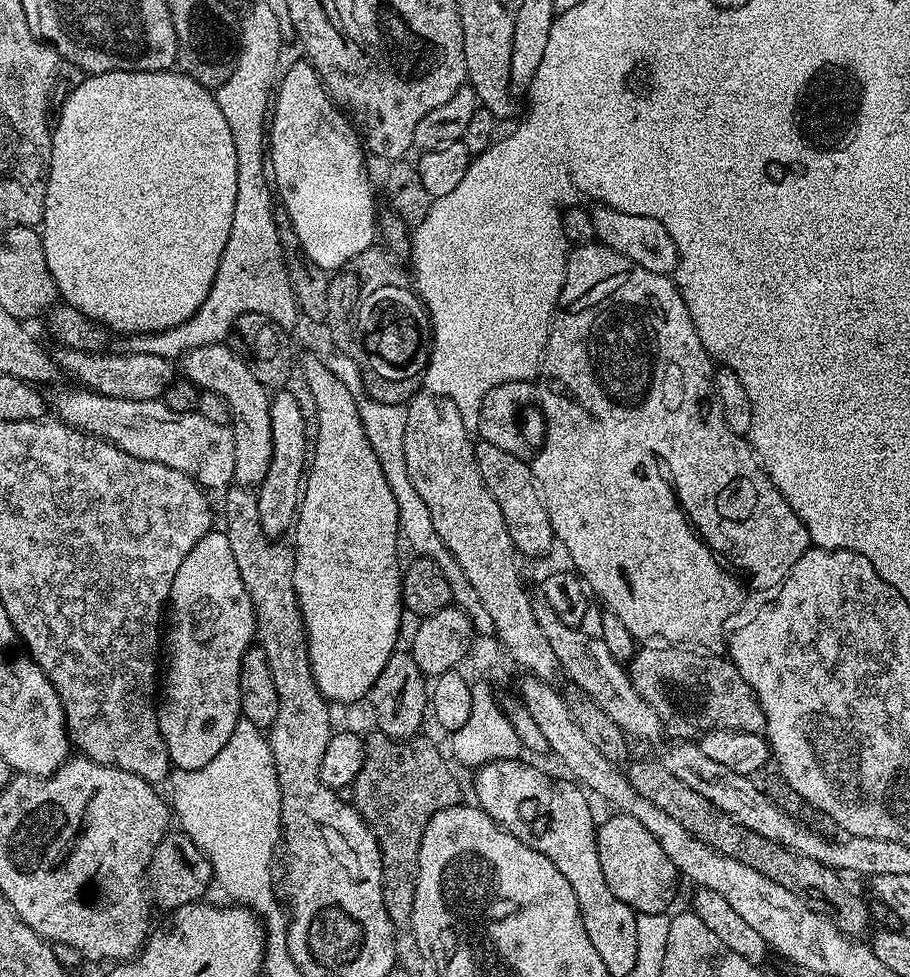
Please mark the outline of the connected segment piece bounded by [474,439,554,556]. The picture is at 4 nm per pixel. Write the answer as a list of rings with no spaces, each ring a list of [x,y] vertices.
[[[477,439],[474,447],[482,482],[488,487],[494,502],[498,502],[502,510],[506,530],[517,553],[524,555],[525,552],[528,556],[540,556],[543,552],[550,551],[552,544],[554,545],[552,523],[544,505],[544,497],[541,496],[537,482],[532,477],[531,463],[525,457],[506,453],[501,447],[491,445],[482,439]]]

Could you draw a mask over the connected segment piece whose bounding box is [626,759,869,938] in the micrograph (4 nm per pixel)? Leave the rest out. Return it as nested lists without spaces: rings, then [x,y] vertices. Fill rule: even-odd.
[[[655,759],[634,760],[627,765],[626,775],[634,790],[638,790],[638,794],[642,794],[646,802],[654,802],[654,806],[670,814],[670,818],[674,818],[675,821],[682,822],[682,826],[686,826],[690,834],[706,842],[716,852],[726,854],[726,858],[743,862],[745,866],[758,870],[758,874],[766,874],[770,882],[778,882],[778,886],[786,886],[786,890],[809,901],[821,900],[822,903],[829,904],[836,911],[834,913],[836,925],[848,936],[860,938],[863,937],[864,931],[865,933],[869,931],[868,908],[864,905],[863,898],[855,896],[844,885],[845,877],[837,869],[822,866],[822,862],[814,862],[814,858],[808,858],[806,854],[800,854],[778,842],[772,842],[770,838],[764,838],[762,834],[756,834],[749,827],[742,826],[742,822],[734,822],[730,814],[718,810],[718,806],[702,798],[698,790],[690,790],[690,786],[682,782],[682,778],[674,778],[674,774],[670,774],[670,770],[666,770]]]

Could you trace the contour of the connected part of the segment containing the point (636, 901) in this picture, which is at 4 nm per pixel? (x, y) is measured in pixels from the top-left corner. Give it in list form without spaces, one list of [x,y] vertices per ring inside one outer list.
[[[613,813],[604,824],[597,827],[597,848],[599,850],[599,864],[602,866],[603,877],[606,878],[608,889],[622,902],[626,902],[633,911],[639,915],[643,914],[660,914],[666,911],[672,904],[680,875],[674,862],[667,857],[654,838],[654,834],[638,818],[633,818],[624,813]]]

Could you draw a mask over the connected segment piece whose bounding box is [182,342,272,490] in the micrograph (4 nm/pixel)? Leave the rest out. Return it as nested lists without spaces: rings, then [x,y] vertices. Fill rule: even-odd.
[[[221,342],[219,344],[207,344],[206,346],[198,346],[197,348],[192,348],[188,352],[184,353],[182,357],[182,365],[184,364],[184,372],[182,372],[183,379],[191,382],[191,384],[196,385],[197,388],[218,394],[226,402],[226,406],[230,410],[230,427],[232,433],[234,434],[234,470],[232,475],[234,477],[235,483],[237,485],[243,486],[249,490],[255,489],[260,483],[266,478],[266,470],[270,470],[270,458],[272,457],[272,423],[270,422],[270,406],[272,405],[270,399],[269,389],[262,386],[262,382],[258,382],[258,378],[254,378],[254,374],[250,374],[247,362],[240,357],[235,351],[232,352],[228,349],[229,345],[227,343]]]

